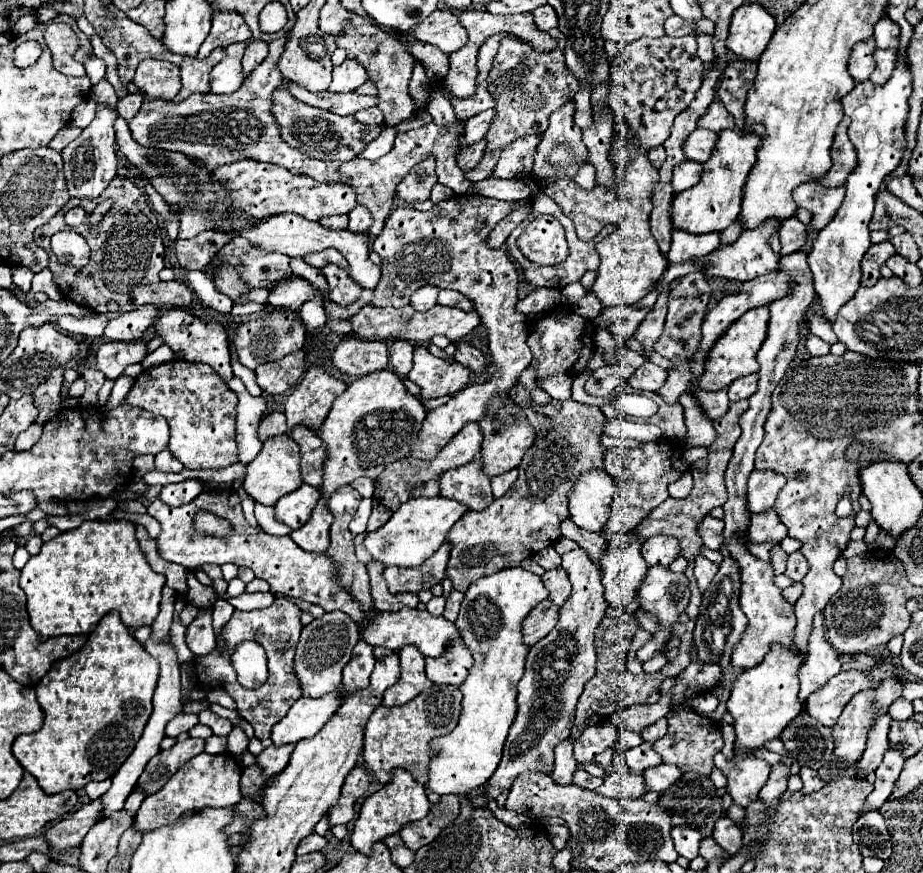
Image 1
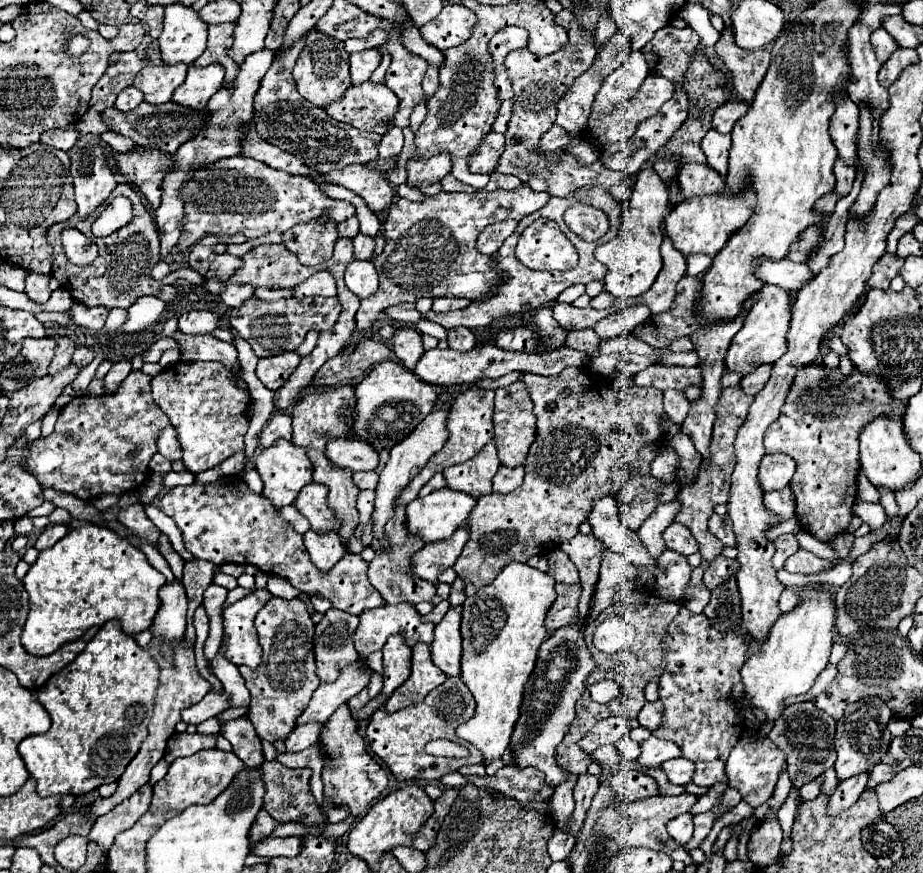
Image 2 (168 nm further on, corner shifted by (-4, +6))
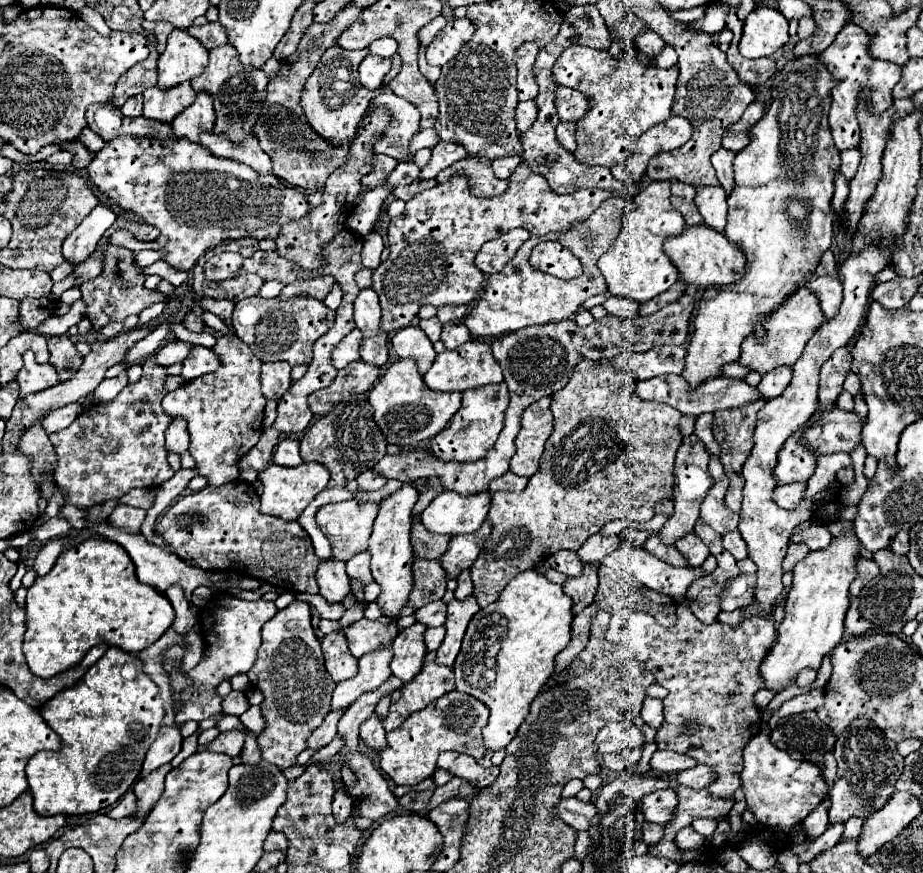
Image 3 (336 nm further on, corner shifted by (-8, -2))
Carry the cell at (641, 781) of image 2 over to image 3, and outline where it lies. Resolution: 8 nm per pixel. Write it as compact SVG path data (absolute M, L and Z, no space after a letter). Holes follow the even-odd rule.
M660 789L642 799L642 813L644 819L650 823L668 825L672 821L676 807L678 807L678 795L674 789Z

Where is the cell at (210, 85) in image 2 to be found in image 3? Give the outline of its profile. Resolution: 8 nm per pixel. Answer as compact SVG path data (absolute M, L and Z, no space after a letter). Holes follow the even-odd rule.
M198 93L196 101L172 121L174 137L186 137L194 143L200 143L200 133L212 131L212 127L214 127L214 107L210 95L206 93Z

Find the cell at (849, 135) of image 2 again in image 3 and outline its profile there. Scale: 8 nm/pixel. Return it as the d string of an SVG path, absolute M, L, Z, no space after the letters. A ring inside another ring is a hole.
M846 23L846 27L842 27L842 31L836 35L834 43L820 55L820 61L824 63L824 67L830 71L830 75L836 81L830 91L832 105L830 105L828 121L830 121L834 143L840 151L856 147L860 143L860 127L858 127L858 119L856 119L860 93L864 93L864 89L868 89L866 99L868 99L870 107L874 109L874 113L882 113L892 105L892 89L900 79L902 69L890 61L878 61L878 59L870 57L868 43L870 43L870 37L866 35L866 31L862 31L862 27L858 27L854 23Z

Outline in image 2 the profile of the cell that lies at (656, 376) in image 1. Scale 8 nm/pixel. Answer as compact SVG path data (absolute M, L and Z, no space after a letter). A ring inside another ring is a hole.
M650 365L648 369L634 375L634 383L638 387L656 387L664 389L678 389L682 391L684 385L700 385L700 369L698 367L664 367L664 365Z

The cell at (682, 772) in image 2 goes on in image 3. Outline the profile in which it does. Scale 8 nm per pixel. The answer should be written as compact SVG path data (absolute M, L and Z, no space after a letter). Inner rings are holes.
M696 765L694 769L686 769L682 773L678 773L678 783L690 787L690 789L704 789L710 783L714 783L716 779L716 771L708 765Z

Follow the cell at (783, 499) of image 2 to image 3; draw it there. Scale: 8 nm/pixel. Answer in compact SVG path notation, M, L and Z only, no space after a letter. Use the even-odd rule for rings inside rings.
M790 483L790 485L778 485L774 489L774 501L782 509L796 509L802 501L802 495L806 491L806 483Z

